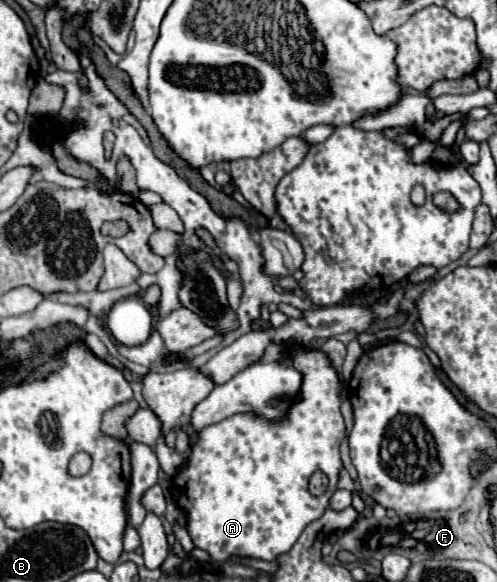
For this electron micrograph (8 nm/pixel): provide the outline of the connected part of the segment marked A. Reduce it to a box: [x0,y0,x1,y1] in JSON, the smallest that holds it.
[174,347,346,561]

